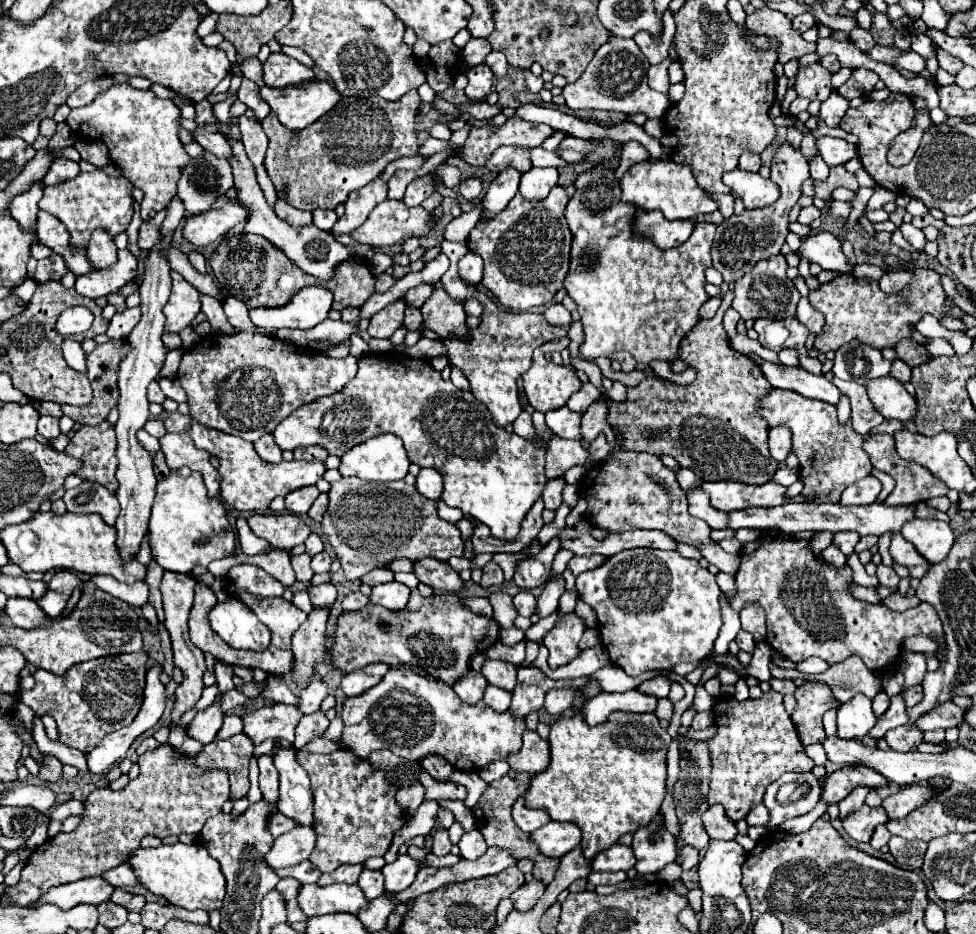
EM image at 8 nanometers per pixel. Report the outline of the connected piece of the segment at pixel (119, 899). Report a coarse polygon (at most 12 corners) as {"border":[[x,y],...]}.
{"border":[[115,889],[111,899],[127,911],[145,907],[145,897]]}

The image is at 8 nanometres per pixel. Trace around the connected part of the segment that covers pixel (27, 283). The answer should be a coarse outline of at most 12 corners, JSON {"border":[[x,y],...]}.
{"border":[[27,277],[12,290],[15,295],[29,302],[38,284]]}

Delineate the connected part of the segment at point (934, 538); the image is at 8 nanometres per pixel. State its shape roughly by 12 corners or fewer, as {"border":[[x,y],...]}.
{"border":[[911,519],[901,535],[931,563],[953,547],[949,523]]}

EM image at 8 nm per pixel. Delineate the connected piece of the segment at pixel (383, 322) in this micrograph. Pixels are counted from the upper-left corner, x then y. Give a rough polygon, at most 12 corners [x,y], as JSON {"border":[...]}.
{"border":[[403,299],[371,317],[367,333],[389,339],[403,325]]}

